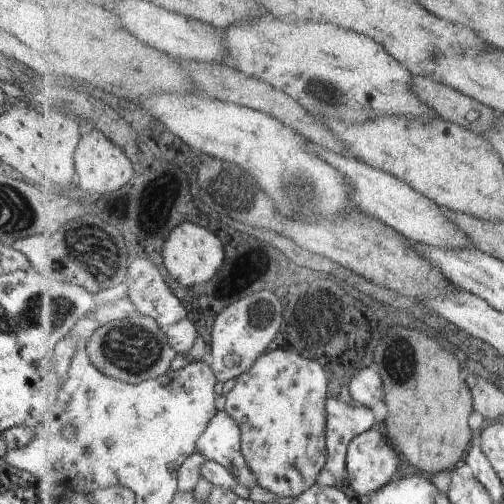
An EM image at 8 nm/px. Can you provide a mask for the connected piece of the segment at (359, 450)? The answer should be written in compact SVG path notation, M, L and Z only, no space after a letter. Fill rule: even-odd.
M369 429L367 432L356 436L352 440L352 444L349 445L346 465L348 470L347 480L353 491L356 491L365 499L371 492L377 492L383 486L387 486L393 480L393 476L395 476L395 472L399 468L401 456L397 453L398 451L392 446L383 429Z

